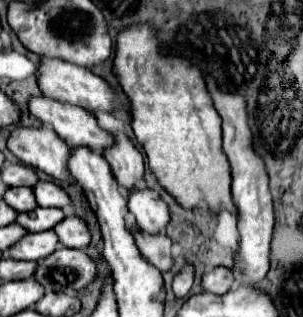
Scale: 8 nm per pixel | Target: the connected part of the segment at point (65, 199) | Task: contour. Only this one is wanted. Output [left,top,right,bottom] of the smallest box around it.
[34,182,72,208]

